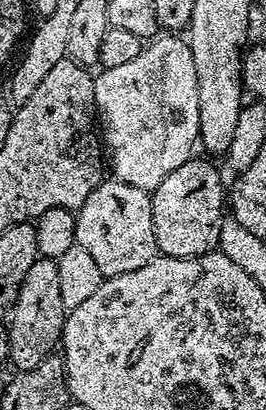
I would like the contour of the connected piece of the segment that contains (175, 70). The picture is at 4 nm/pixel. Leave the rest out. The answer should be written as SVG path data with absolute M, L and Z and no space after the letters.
M162 35L149 42L141 51L140 55L135 60L128 61L127 64L116 65L113 69L103 68L94 79L94 104L96 115L98 118L98 129L100 139L106 154L108 167L112 169L113 178L119 183L130 184L133 187L140 188L145 191L152 191L158 186L158 183L168 175L172 169L178 168L180 165L187 162L190 158L190 143L186 137L186 131L182 123L182 107L191 100L193 92L193 71L194 66L191 63L189 48L185 42L176 35Z

